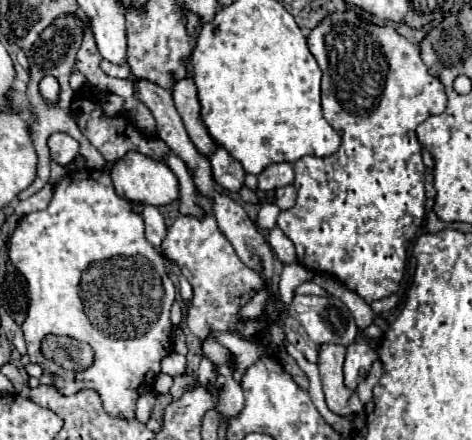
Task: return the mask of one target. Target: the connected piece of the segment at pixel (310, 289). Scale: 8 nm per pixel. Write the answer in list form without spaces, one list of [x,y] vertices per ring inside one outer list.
[[[312,281],[302,283],[302,285],[296,289],[296,295],[320,295],[320,297],[332,297],[330,293],[326,293],[320,285],[316,285],[316,283],[312,283]]]

